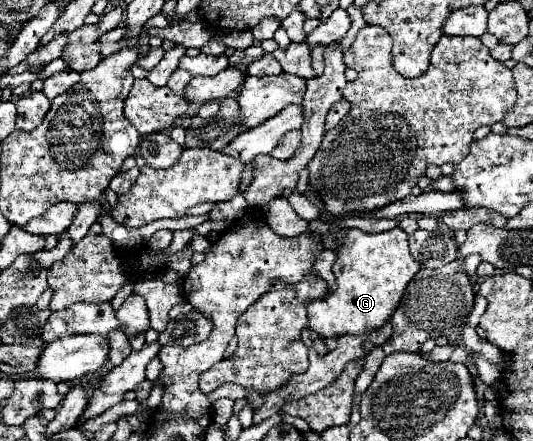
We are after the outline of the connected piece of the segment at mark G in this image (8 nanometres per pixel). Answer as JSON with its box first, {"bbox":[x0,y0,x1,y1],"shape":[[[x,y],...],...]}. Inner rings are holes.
{"bbox":[307,227,419,339],"shape":[[[401,227],[381,233],[349,229],[335,255],[335,289],[329,289],[321,299],[307,301],[309,327],[327,339],[343,337],[347,333],[367,335],[389,321],[407,283],[419,271],[419,263],[411,257],[407,247],[407,233]]]}

